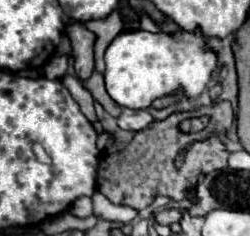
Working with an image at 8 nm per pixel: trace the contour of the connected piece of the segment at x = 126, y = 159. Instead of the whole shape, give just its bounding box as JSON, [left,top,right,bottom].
[96,100,234,206]

